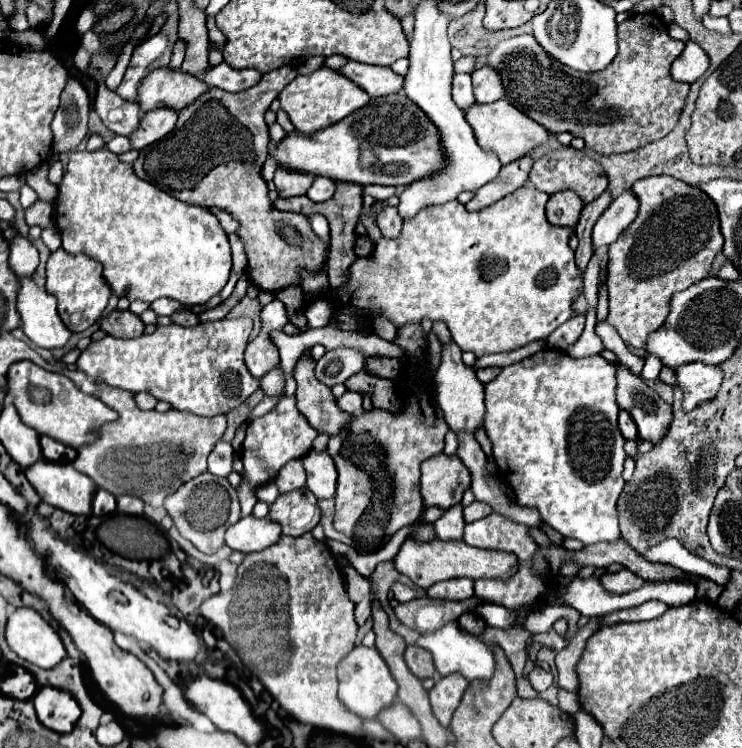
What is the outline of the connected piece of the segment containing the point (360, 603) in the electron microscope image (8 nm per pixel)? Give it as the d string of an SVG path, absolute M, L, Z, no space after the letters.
M351 565L343 568L347 570L345 581L347 584L347 593L351 602L355 604L355 620L359 626L363 626L371 618L371 606L373 606L373 596L371 596L371 586L369 580L357 574Z

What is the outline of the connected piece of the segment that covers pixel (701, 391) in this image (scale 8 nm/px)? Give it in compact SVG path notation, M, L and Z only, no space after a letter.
M701 362L685 364L677 368L677 384L685 390L683 410L693 410L699 402L711 400L723 382L723 370L719 366L707 366Z

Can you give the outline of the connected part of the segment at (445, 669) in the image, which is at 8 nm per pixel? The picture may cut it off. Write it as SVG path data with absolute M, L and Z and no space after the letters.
M449 622L445 624L441 630L437 632L431 632L431 634L423 634L417 642L417 646L429 650L433 654L433 660L435 660L435 668L441 676L449 676L449 674L461 674L467 682L473 682L473 680L489 680L493 678L493 672L495 672L495 656L493 656L493 650L483 642L479 640L477 636L473 634L467 634L463 632L457 622Z

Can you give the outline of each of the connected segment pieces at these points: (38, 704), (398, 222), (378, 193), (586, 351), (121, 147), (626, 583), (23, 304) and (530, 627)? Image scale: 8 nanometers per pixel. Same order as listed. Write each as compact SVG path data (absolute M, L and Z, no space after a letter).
M51 686L39 688L33 696L33 702L41 724L55 732L71 732L81 716L77 700L69 692Z
M395 206L385 208L385 212L381 212L377 218L377 226L385 238L397 238L401 234L401 226L403 226L403 220L399 218L397 208Z
M367 185L364 191L375 200L385 200L396 195L397 188L394 186Z
M589 312L587 314L587 324L585 324L585 330L581 334L581 338L569 346L565 352L573 358L583 358L583 356L595 356L595 354L601 354L601 350L605 348L601 338L595 334L595 324L597 324L597 318L595 318L595 312Z
M115 136L115 138L107 144L107 148L109 148L111 152L115 152L115 154L123 154L123 152L129 152L129 150L131 150L131 144L129 144L129 138Z
M627 568L615 572L615 574L603 574L601 576L601 584L613 592L613 594L625 594L625 592L631 592L631 590L637 590L645 584L645 580L633 572L629 572Z
M19 278L17 312L23 320L25 336L41 348L61 348L71 338L57 314L57 298L37 286L33 278Z
M539 606L529 614L524 627L531 634L545 633L551 629L554 622L559 618L565 618L569 622L567 634L577 632L579 612L569 608L569 606Z

